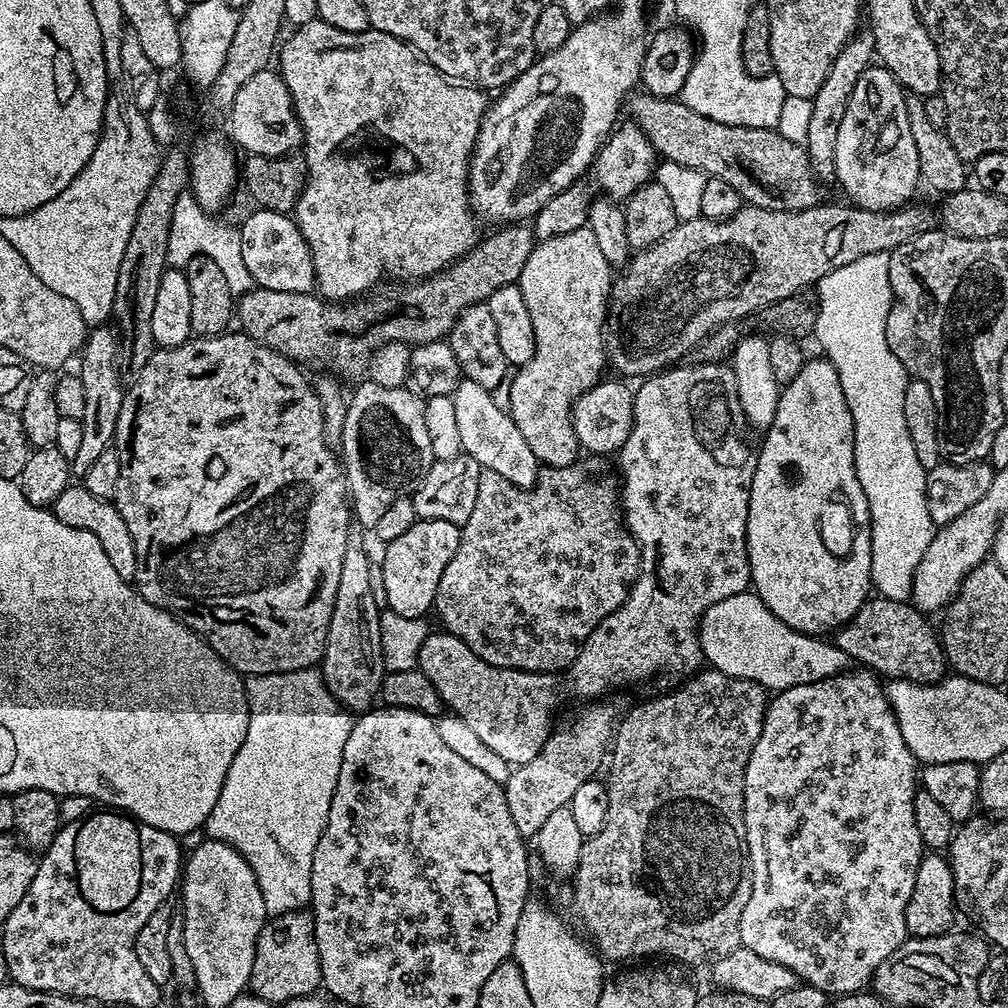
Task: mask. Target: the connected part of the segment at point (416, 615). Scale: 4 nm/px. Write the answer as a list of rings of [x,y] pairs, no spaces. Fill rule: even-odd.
[[[417,518],[410,530],[399,538],[387,541],[384,561],[379,561],[382,578],[386,582],[387,611],[402,614],[402,618],[415,620],[427,617],[433,611],[438,594],[438,582],[442,582],[442,570],[450,566],[454,550],[458,550],[461,525],[441,520]]]

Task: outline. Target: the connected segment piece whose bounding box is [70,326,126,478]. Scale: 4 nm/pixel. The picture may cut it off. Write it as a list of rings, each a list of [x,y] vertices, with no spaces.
[[[96,326],[89,331],[84,347],[79,353],[79,360],[78,374],[82,378],[82,387],[86,389],[86,410],[80,419],[82,446],[70,461],[71,475],[76,478],[84,477],[86,470],[94,466],[98,454],[113,447],[126,391],[125,381],[120,374],[120,337],[111,327]]]

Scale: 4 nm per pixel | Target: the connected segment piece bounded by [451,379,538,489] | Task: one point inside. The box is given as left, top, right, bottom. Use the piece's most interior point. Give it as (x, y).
(488, 433)

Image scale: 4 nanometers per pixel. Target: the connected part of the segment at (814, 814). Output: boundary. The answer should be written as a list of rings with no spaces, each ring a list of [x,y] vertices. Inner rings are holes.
[[[852,670],[847,674],[822,678],[822,682],[810,682],[806,686],[790,686],[786,690],[775,693],[768,702],[762,734],[758,738],[758,742],[754,742],[754,750],[750,754],[750,762],[746,762],[744,825],[746,826],[748,870],[752,874],[752,889],[750,890],[750,898],[746,902],[746,910],[742,910],[742,922],[740,923],[741,945],[754,950],[754,954],[759,954],[762,958],[770,958],[770,962],[778,962],[781,966],[794,970],[797,981],[814,986],[818,990],[831,994],[833,997],[847,996],[850,992],[865,991],[871,985],[872,976],[878,970],[878,966],[882,966],[882,962],[886,962],[886,958],[890,958],[890,954],[894,954],[894,950],[898,950],[898,946],[902,946],[905,940],[909,939],[909,934],[906,930],[906,902],[910,902],[910,894],[914,894],[914,878],[918,878],[918,866],[922,862],[924,855],[926,855],[922,834],[918,834],[918,826],[914,822],[914,798],[918,791],[918,761],[910,750],[910,746],[906,746],[906,738],[902,738],[902,730],[898,730],[896,715],[892,712],[885,685],[883,683],[879,684],[879,682],[881,683],[875,675],[869,674],[867,671]]]

